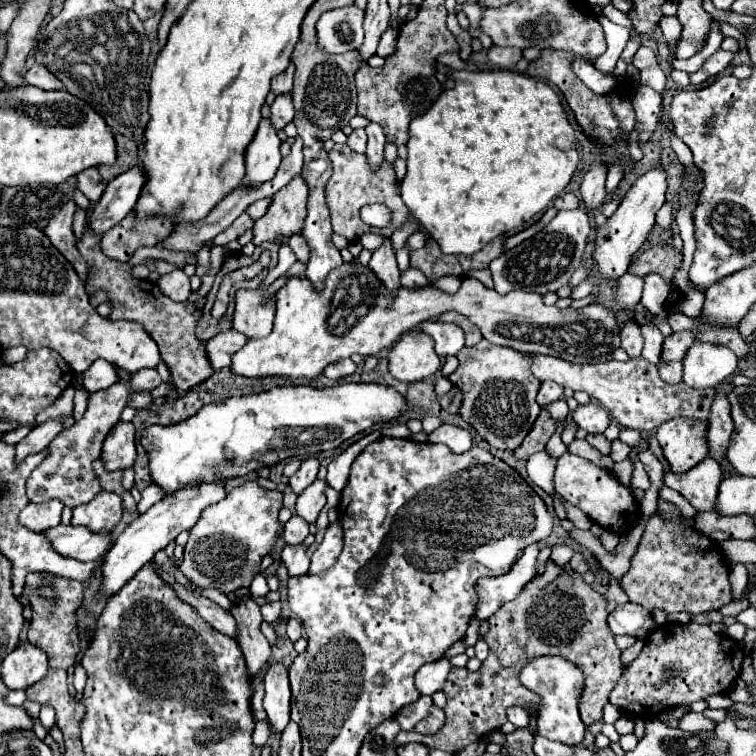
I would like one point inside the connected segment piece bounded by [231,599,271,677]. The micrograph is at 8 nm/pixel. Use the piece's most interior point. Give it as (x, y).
(257, 651)

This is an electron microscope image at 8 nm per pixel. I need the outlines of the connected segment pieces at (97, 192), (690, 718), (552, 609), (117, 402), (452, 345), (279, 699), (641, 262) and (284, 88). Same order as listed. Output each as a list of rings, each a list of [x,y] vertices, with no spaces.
[[[89,167],[87,171],[81,171],[77,175],[77,189],[91,201],[91,203],[97,203],[99,197],[103,195],[107,183],[101,179],[99,175],[99,169],[97,167]]]
[[[687,713],[679,719],[679,729],[689,731],[689,733],[699,733],[699,731],[713,731],[715,721],[707,719],[703,713]]]
[[[549,559],[545,563],[545,571],[533,577],[517,599],[505,603],[495,615],[491,615],[491,629],[483,637],[489,645],[489,657],[483,661],[481,669],[470,671],[467,667],[453,667],[443,687],[443,693],[447,695],[447,721],[441,731],[433,737],[423,737],[415,731],[401,731],[395,745],[417,741],[457,755],[471,741],[479,741],[489,731],[499,729],[507,721],[509,707],[529,705],[531,715],[537,715],[539,697],[519,683],[519,671],[531,659],[541,655],[565,657],[583,671],[585,689],[579,697],[579,715],[587,727],[601,721],[603,707],[609,703],[607,697],[625,669],[621,649],[615,645],[613,633],[607,625],[607,615],[607,599],[601,593],[591,591],[591,587],[583,583],[581,575],[577,575],[569,563],[559,567]]]
[[[143,369],[137,371],[135,375],[129,377],[129,381],[117,381],[115,385],[93,393],[89,397],[89,405],[85,415],[75,421],[75,425],[63,433],[59,433],[51,441],[51,453],[49,457],[39,463],[39,467],[29,475],[27,479],[27,497],[31,503],[45,503],[49,499],[59,499],[65,507],[75,509],[77,505],[89,503],[95,495],[103,491],[95,471],[93,471],[93,461],[101,457],[103,441],[105,435],[113,429],[113,425],[121,419],[121,411],[127,407],[131,393],[141,393],[141,391],[153,391],[161,383],[161,377],[157,369]]]
[[[423,321],[419,329],[427,333],[435,341],[435,351],[439,357],[457,355],[465,345],[463,331],[453,323],[439,323],[439,321]]]
[[[281,663],[269,665],[269,671],[265,675],[265,697],[263,707],[269,717],[269,725],[275,733],[283,733],[283,729],[289,723],[289,679],[287,669]]]
[[[657,245],[657,247],[651,247],[645,253],[641,253],[639,259],[635,261],[635,265],[629,267],[629,273],[639,275],[639,277],[645,277],[649,273],[659,273],[669,281],[671,289],[677,291],[677,287],[671,283],[671,279],[679,265],[681,265],[681,255],[677,255],[671,245]]]
[[[289,63],[289,67],[271,81],[271,91],[273,91],[275,95],[289,93],[289,91],[293,89],[293,75],[295,75],[295,65]]]

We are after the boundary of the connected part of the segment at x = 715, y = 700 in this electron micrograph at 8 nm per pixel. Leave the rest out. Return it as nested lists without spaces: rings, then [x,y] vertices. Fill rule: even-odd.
[[[725,693],[725,695],[711,695],[705,703],[709,709],[725,709],[725,707],[733,705],[733,699]]]

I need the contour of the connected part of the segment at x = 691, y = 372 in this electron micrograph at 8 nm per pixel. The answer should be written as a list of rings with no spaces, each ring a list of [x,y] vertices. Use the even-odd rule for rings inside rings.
[[[695,343],[683,359],[683,383],[695,389],[717,387],[737,367],[737,355],[725,345]]]

